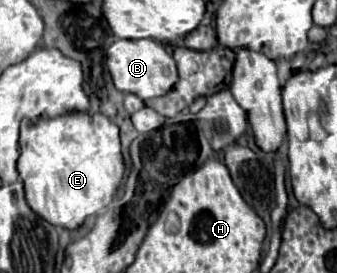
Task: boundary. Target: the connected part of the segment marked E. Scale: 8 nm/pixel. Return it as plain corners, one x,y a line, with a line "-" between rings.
67,113
53,119
23,119
21,121
21,155
17,171
25,183
25,195
29,207
55,227
77,229
89,215
95,215
107,207
119,189
125,175
125,161
121,155
119,127
101,113

